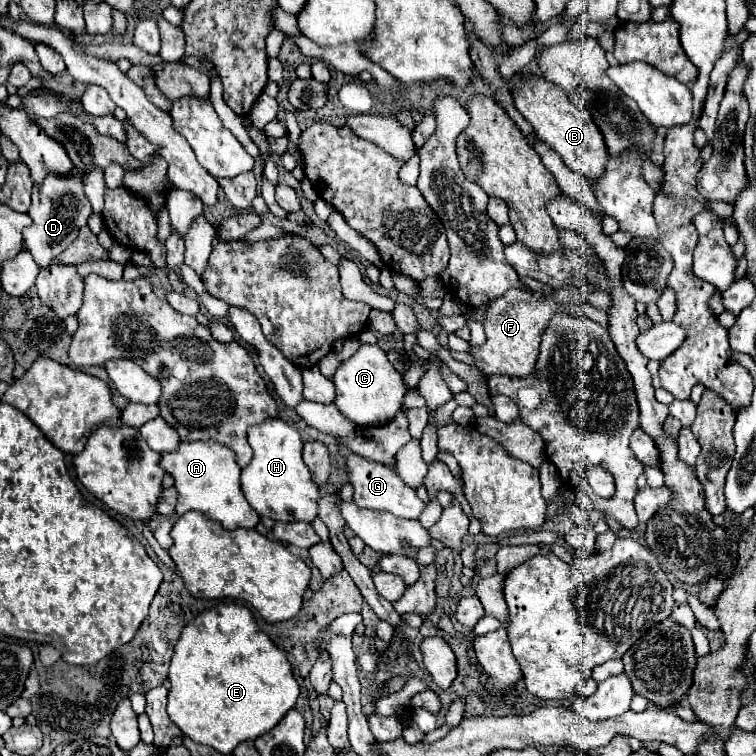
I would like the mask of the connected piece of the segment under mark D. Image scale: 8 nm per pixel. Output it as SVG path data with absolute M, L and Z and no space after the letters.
M49 172L49 176L45 176L45 180L41 184L33 186L33 194L31 194L31 206L29 206L29 216L33 220L33 226L25 228L23 232L23 240L33 256L33 260L41 266L47 268L51 266L53 258L59 256L69 242L79 234L79 228L87 224L91 212L91 204L83 192L83 176L69 172L69 176L57 176L53 172Z

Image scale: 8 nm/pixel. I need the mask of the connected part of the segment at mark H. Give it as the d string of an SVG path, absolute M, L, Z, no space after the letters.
M273 418L265 424L247 428L247 440L253 448L253 458L241 470L241 490L251 508L259 516L267 516L275 522L313 522L321 492L301 458L303 442L299 432L281 418Z

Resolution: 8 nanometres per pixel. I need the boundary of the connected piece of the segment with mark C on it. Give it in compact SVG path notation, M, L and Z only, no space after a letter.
M361 344L349 360L341 362L333 376L333 382L337 388L337 408L359 426L387 424L401 410L401 402L407 392L403 376L393 368L393 364L387 360L385 350L377 344Z

